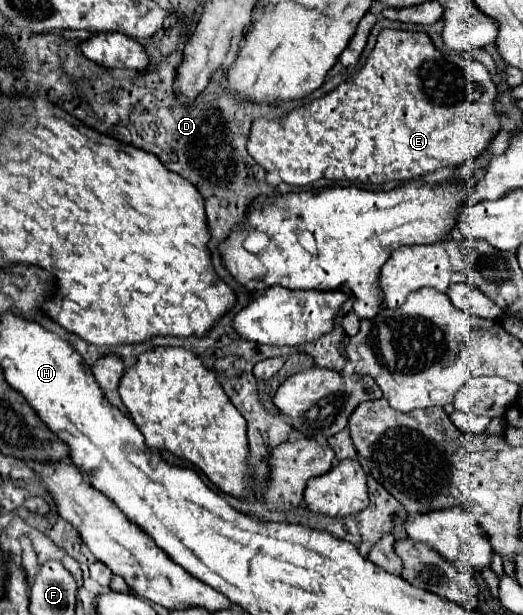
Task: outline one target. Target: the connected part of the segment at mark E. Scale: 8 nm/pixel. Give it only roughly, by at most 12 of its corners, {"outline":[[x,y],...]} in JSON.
{"outline":[[381,30],[247,152],[291,186],[413,180],[501,128],[479,60]]}

